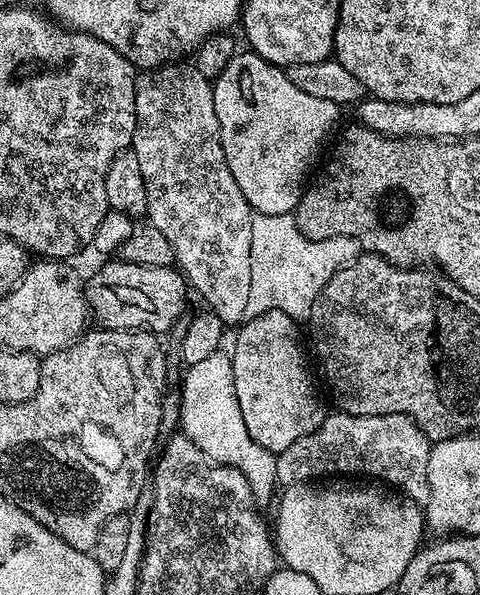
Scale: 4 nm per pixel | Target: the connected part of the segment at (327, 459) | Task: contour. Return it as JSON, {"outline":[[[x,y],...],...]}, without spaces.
{"outline":[[[328,414],[322,425],[313,429],[313,433],[301,437],[301,441],[293,441],[289,449],[275,455],[275,477],[280,484],[319,481],[327,477],[323,475],[370,477],[382,481],[401,495],[408,495],[414,503],[426,505],[429,501],[429,453],[432,442],[408,415],[334,414]]]}

